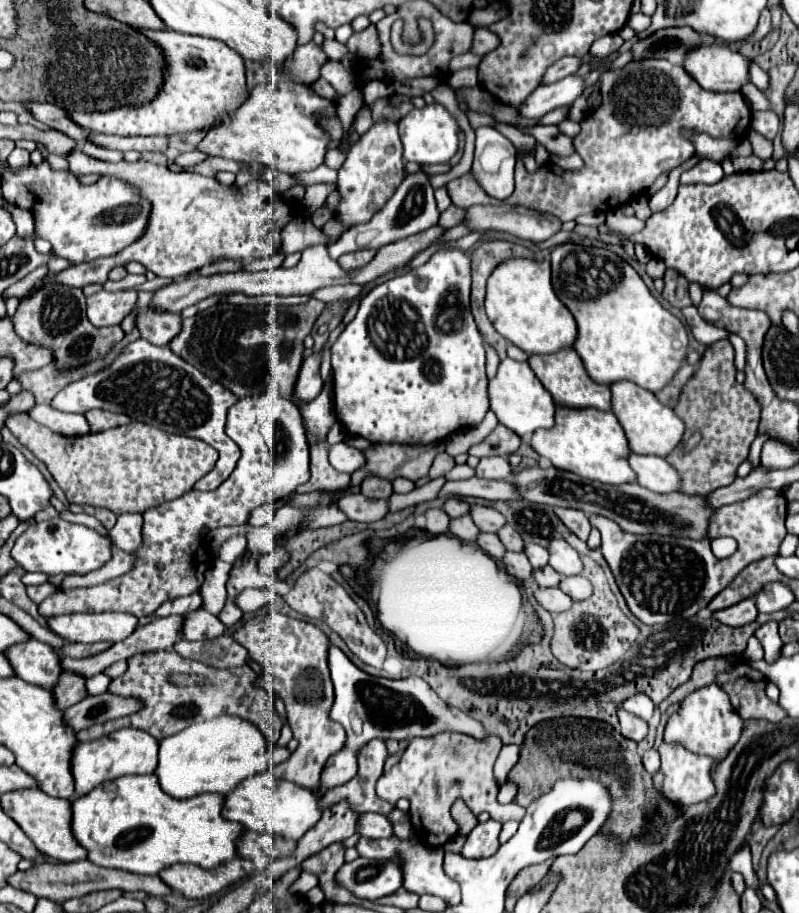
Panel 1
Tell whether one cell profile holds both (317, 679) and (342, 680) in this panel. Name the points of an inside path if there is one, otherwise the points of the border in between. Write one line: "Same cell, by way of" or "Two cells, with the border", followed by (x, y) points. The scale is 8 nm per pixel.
Two cells, with the border (346, 735), (343, 725), (335, 722), (330, 717), (330, 711), (334, 702), (334, 686), (327, 662), (327, 652), (330, 645)

